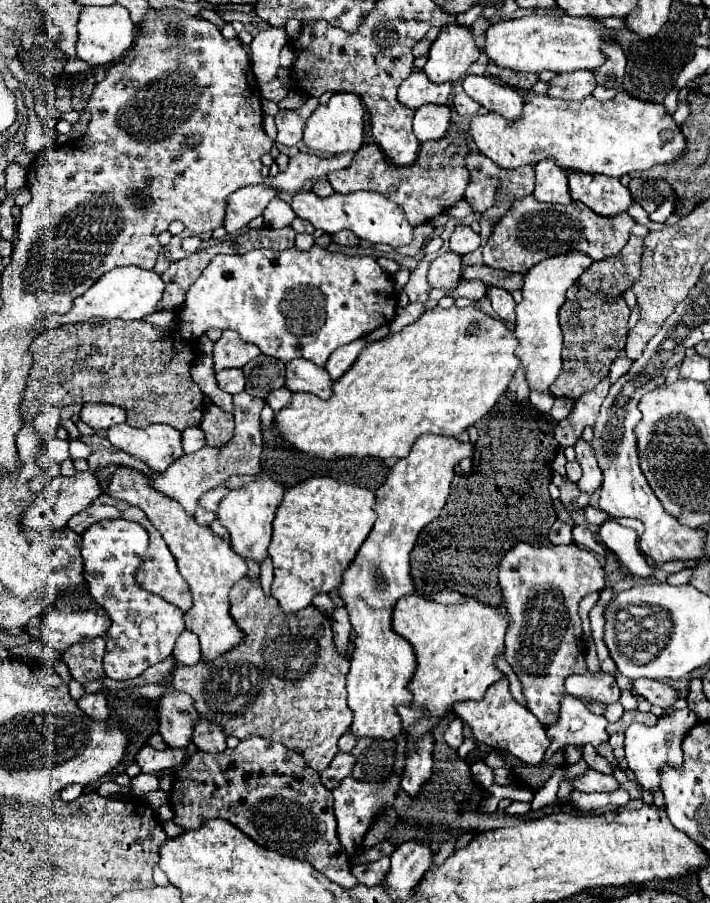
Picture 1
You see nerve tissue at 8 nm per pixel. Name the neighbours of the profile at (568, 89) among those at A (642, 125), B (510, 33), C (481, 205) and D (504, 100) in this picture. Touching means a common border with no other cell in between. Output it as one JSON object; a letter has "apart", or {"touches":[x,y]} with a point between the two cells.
{"A":{"touches":[567,99]},"B":{"touches":[575,69]},"C":"apart","D":"apart"}

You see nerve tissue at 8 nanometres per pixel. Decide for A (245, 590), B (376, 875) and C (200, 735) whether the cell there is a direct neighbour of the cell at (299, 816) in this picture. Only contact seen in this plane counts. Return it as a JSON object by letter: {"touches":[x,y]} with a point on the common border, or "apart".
{"A":{"touches":[269,739]},"B":{"touches":[354,875]},"C":{"touches":[212,752]}}

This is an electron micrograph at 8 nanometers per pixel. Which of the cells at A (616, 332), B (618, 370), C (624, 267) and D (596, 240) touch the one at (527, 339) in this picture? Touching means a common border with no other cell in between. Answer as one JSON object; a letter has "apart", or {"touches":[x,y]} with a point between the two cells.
{"A":{"touches":[562,335]},"B":"apart","C":{"touches":[584,271]},"D":{"touches":[557,254]}}

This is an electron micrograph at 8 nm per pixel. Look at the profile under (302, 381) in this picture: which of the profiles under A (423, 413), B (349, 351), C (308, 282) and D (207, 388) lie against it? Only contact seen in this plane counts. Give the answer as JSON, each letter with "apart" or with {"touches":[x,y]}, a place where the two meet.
{"A":{"touches":[316,395]},"B":{"touches":[328,373]},"C":{"touches":[305,359]},"D":"apart"}

